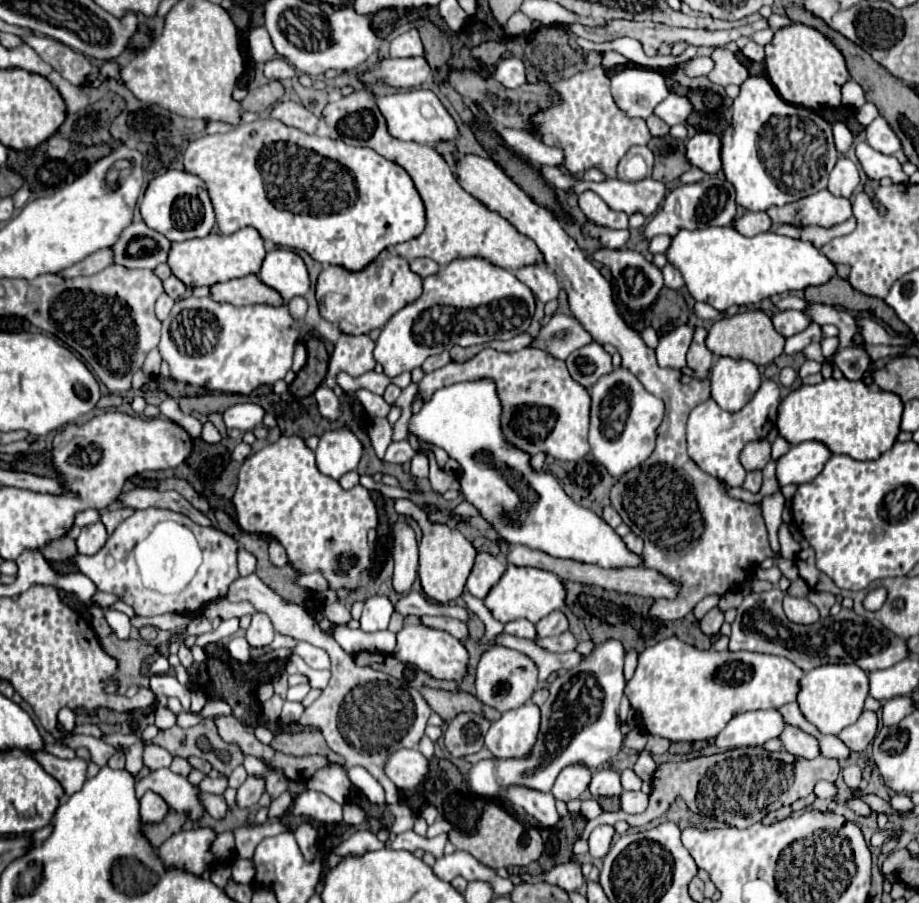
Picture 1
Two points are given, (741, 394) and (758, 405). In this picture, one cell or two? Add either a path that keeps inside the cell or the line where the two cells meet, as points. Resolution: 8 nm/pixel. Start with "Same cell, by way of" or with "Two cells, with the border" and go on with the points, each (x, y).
Two cells, with the border (710, 397), (723, 410), (736, 412), (751, 400), (753, 394), (759, 389), (763, 378)

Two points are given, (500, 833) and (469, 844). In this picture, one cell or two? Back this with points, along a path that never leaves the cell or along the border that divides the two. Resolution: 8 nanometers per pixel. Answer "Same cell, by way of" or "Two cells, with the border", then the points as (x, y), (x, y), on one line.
Same cell, by way of (484, 842)

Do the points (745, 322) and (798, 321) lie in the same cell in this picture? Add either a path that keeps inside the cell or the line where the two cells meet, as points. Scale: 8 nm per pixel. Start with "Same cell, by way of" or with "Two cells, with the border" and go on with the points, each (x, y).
Two cells, with the border (771, 314), (772, 325), (775, 325), (777, 332), (779, 332), (779, 334), (782, 334), (786, 339)

